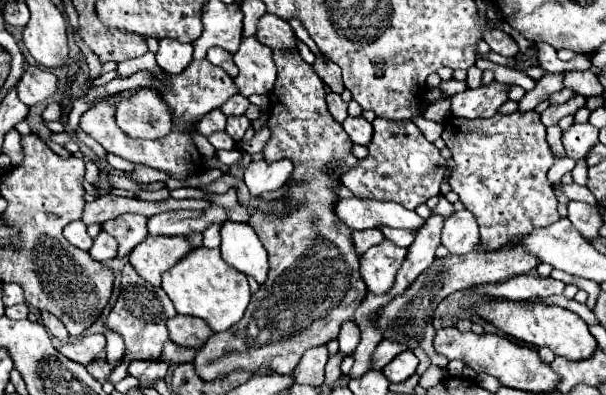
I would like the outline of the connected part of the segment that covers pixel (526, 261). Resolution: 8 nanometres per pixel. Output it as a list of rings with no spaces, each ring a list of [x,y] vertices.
[[[516,245],[512,249],[498,249],[498,251],[470,251],[466,255],[446,255],[442,259],[436,257],[434,265],[430,265],[430,269],[426,269],[426,273],[422,273],[404,291],[404,295],[398,295],[394,301],[390,301],[382,309],[376,323],[384,331],[384,339],[404,343],[408,349],[422,347],[428,353],[428,357],[432,359],[432,365],[440,367],[446,373],[448,359],[442,357],[440,353],[436,353],[436,349],[432,345],[434,333],[436,333],[432,327],[432,315],[434,315],[436,305],[456,291],[464,291],[464,289],[480,285],[480,283],[500,283],[500,281],[506,281],[510,277],[528,273],[538,263],[540,261],[532,253],[522,251],[520,245]]]

